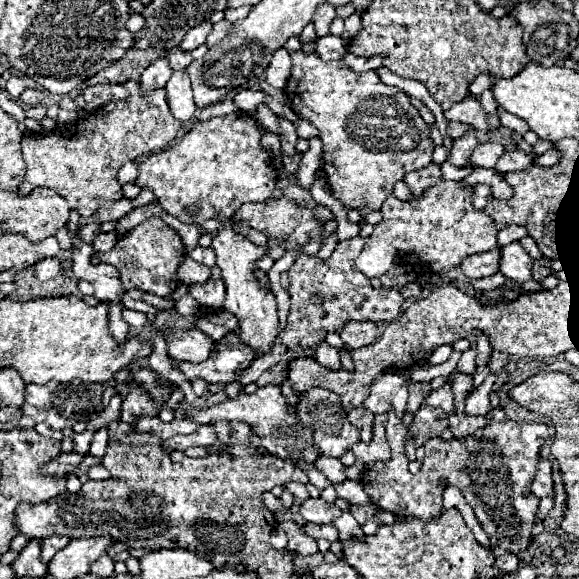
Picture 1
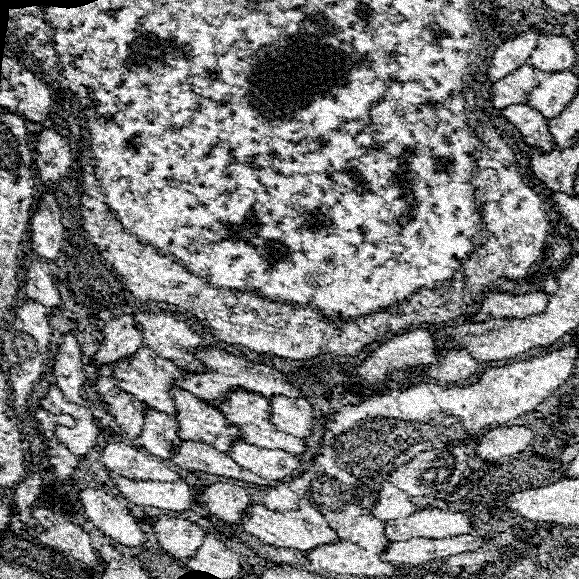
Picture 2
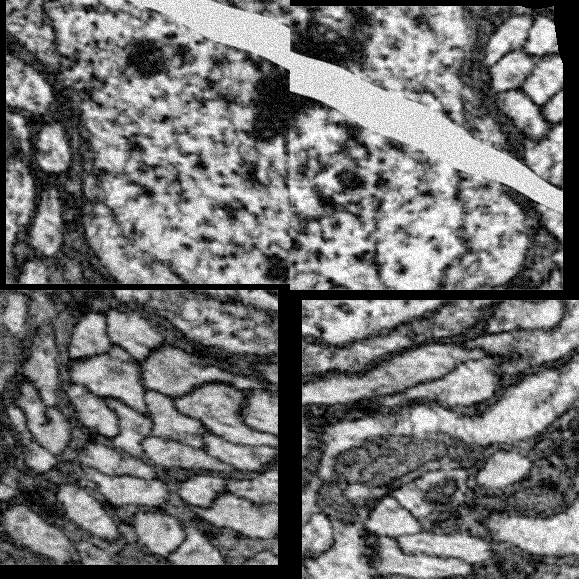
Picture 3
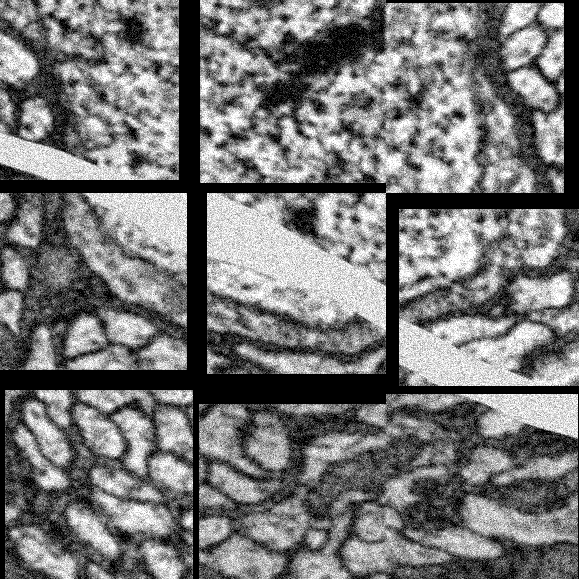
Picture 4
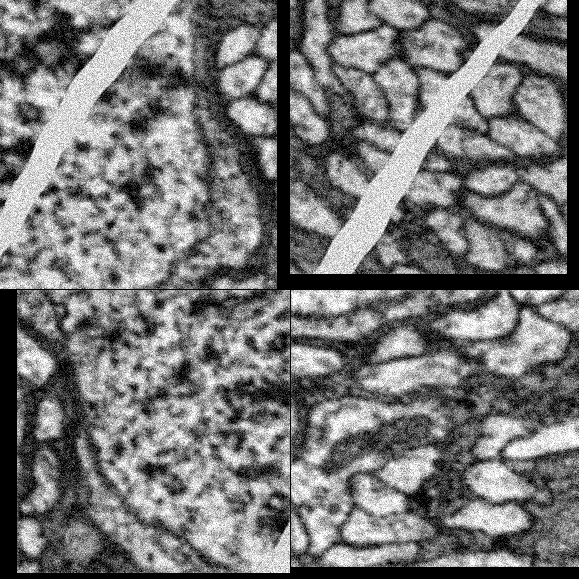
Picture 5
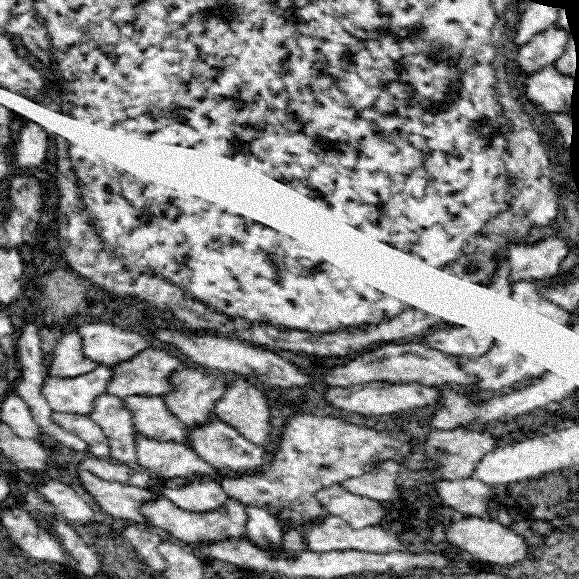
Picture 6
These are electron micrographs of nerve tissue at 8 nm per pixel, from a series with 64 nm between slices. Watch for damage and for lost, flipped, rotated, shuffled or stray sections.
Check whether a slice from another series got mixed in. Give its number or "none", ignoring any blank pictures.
1

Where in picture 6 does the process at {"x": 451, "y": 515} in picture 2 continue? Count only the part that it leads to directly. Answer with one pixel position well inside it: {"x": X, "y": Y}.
{"x": 488, "y": 541}

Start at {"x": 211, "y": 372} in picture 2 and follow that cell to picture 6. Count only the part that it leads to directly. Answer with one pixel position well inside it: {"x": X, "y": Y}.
{"x": 146, "y": 372}

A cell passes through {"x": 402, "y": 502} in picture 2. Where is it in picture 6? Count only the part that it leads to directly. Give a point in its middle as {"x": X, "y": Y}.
{"x": 361, "y": 512}

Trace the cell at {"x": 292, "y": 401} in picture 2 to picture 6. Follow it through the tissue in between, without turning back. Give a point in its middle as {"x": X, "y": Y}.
{"x": 243, "y": 406}

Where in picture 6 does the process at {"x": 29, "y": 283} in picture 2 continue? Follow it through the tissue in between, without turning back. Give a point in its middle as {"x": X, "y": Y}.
{"x": 7, "y": 273}

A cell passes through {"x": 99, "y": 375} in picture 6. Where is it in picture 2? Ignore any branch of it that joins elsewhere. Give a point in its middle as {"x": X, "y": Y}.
{"x": 149, "y": 378}

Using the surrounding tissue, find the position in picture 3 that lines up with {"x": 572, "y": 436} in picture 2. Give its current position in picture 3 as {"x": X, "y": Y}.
{"x": 577, "y": 463}

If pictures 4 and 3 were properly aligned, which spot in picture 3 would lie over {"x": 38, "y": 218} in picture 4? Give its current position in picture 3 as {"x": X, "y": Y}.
{"x": 54, "y": 219}

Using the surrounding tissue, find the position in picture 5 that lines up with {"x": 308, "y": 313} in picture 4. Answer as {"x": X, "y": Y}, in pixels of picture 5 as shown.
{"x": 314, "y": 304}

